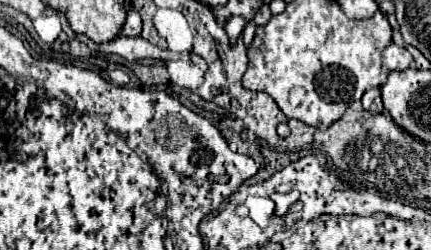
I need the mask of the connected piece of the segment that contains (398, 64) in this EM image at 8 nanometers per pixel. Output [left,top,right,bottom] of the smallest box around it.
[382,44,412,70]

